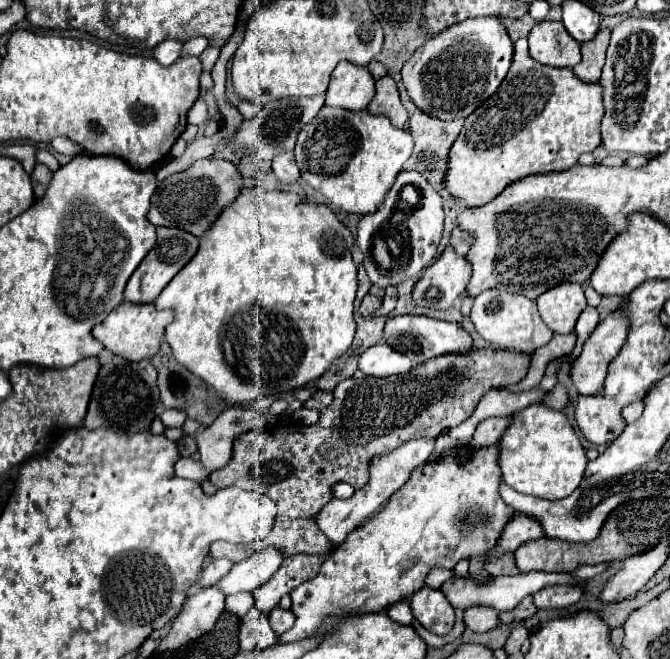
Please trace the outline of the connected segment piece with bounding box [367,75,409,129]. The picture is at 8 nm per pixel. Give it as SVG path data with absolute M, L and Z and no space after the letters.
M389 75L377 81L377 95L373 97L367 111L373 115L389 117L391 125L397 129L403 129L407 119L409 119L407 109L403 107L401 99L399 99L399 91L395 87L395 81Z

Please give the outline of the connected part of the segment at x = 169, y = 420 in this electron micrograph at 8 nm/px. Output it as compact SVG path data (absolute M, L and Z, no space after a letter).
M167 409L163 415L161 415L161 421L165 427L181 427L183 421L185 421L185 413L183 411L177 411L177 409Z

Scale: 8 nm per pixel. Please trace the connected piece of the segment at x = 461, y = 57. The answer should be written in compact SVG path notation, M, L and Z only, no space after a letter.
M499 17L455 23L427 39L403 65L403 83L413 103L443 121L465 119L487 101L505 79L513 59L513 41Z

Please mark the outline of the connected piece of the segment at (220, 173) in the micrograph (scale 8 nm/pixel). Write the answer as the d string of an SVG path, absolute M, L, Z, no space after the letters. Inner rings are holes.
M209 157L193 163L191 169L165 179L151 197L151 211L147 219L155 227L179 227L195 237L203 237L205 231L217 221L219 213L231 201L235 201L243 187L245 187L243 175L233 163Z

